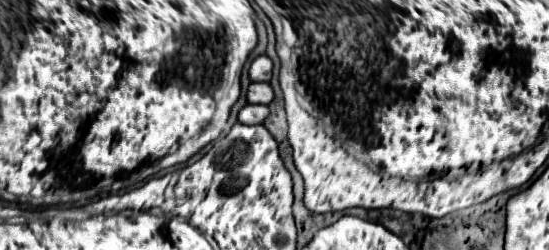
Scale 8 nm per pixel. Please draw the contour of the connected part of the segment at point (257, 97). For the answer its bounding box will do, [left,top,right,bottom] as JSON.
[247,83,273,105]

